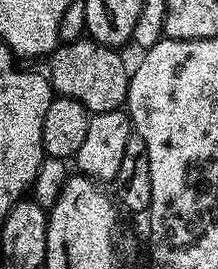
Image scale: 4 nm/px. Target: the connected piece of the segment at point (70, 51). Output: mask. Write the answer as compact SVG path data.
M91 38L61 43L46 60L46 75L52 84L53 93L56 96L74 98L74 102L82 102L82 106L86 106L90 114L124 108L128 103L130 68L129 65L124 65L120 54L117 49L99 44Z

